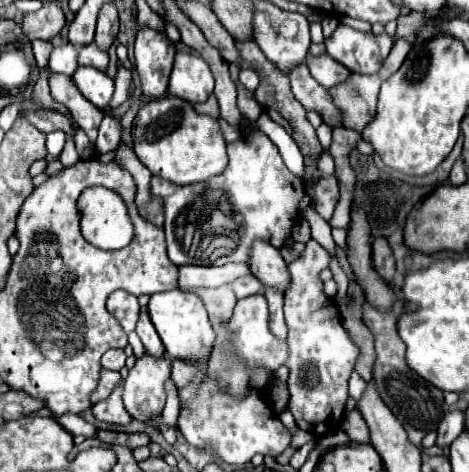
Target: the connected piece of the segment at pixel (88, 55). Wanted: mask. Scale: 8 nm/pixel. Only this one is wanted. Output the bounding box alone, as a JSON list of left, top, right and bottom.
[78,44,108,70]

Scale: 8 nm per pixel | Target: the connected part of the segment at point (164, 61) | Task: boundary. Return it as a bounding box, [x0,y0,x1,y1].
[134,28,174,100]

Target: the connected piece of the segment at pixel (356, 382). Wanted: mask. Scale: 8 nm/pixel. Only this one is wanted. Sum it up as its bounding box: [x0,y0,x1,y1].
[348,371,368,402]

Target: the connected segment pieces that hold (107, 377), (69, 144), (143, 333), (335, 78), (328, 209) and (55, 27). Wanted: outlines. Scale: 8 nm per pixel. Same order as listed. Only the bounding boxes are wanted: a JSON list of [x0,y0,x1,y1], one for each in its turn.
[[92,370,122,402],[60,136,78,166],[136,308,164,358],[306,52,350,88],[314,176,340,220],[20,4,66,40]]

